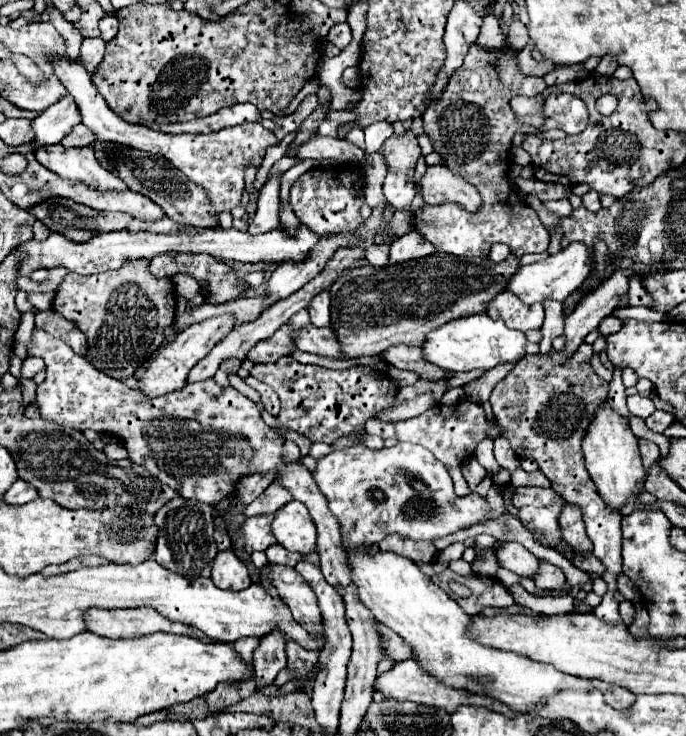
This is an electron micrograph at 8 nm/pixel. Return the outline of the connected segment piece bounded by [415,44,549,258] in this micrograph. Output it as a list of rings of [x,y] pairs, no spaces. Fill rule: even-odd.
[[[473,44],[463,66],[449,80],[441,100],[423,114],[425,134],[431,138],[433,148],[445,158],[445,166],[471,182],[483,198],[483,206],[473,214],[457,204],[423,206],[423,210],[415,214],[415,228],[419,234],[441,252],[477,258],[487,256],[491,244],[503,242],[513,254],[523,256],[529,252],[545,252],[549,246],[549,232],[535,210],[521,202],[511,184],[497,184],[497,178],[503,180],[509,166],[511,138],[521,128],[507,104],[511,100],[509,82],[517,82],[517,50],[503,48],[485,52]],[[499,96],[505,96],[505,100],[499,100]]]

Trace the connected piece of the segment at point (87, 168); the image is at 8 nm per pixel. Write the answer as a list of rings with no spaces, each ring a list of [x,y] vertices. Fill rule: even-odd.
[[[63,144],[37,146],[35,158],[51,172],[61,174],[61,178],[83,182],[101,192],[127,188],[127,184],[121,178],[101,168],[91,146],[85,148],[65,148]]]

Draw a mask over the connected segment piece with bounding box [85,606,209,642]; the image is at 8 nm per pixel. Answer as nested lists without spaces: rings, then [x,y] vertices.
[[[145,606],[137,610],[89,610],[85,612],[85,626],[89,632],[107,638],[133,638],[163,630],[171,634],[197,636],[209,642],[201,630],[185,626],[181,622],[171,622],[165,616],[157,614],[157,610],[149,610]]]

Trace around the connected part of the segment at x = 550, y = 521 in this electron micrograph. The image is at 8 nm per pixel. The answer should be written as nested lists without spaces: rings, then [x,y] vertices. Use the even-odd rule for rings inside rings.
[[[513,488],[511,504],[519,512],[519,520],[533,538],[545,548],[557,548],[565,540],[561,538],[559,514],[563,510],[563,498],[551,488]]]

